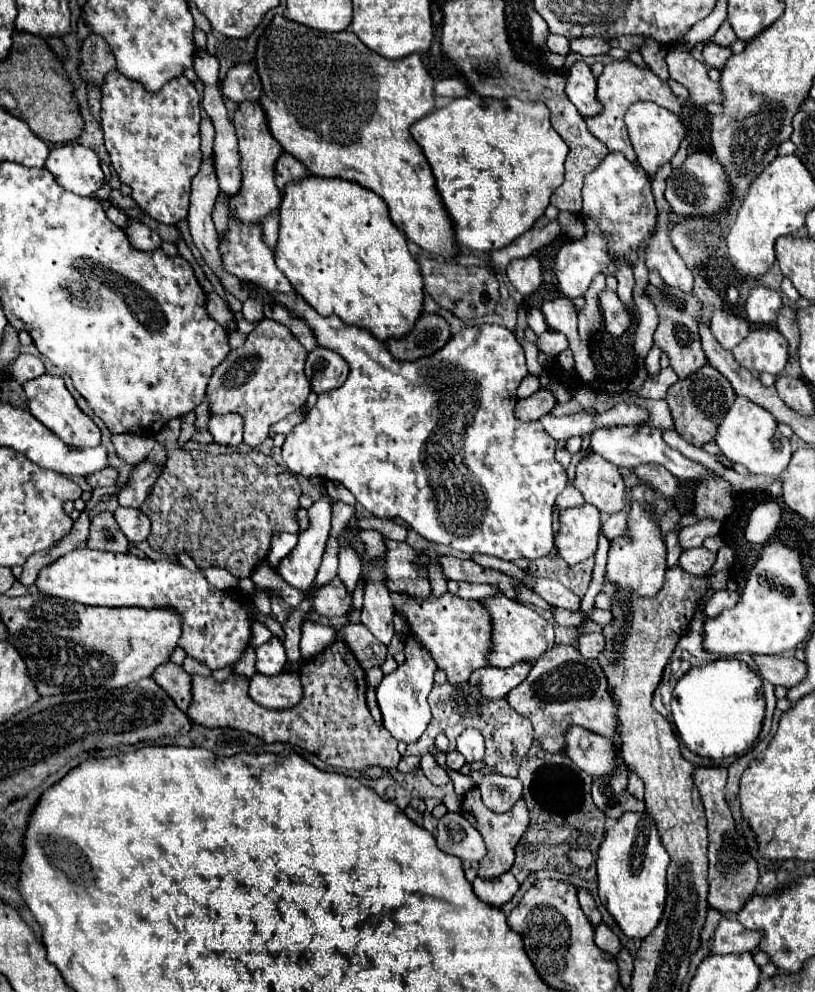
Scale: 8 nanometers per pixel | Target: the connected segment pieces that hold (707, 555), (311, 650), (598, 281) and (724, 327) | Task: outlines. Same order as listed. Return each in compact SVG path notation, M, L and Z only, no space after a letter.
M697 547L697 549L685 549L679 563L683 565L683 569L687 573L693 573L693 575L705 575L711 565L715 563L715 553L711 553L709 549L705 547Z
M303 621L301 623L301 655L303 659L313 657L321 653L325 647L329 647L335 639L335 629L315 623L315 621Z
M598 274L585 293L585 306L578 312L578 333L580 338L589 342L591 335L596 333L602 322L602 316L598 304L598 295L606 288L606 277Z
M715 311L709 327L711 327L715 339L725 349L733 349L737 343L741 343L749 335L749 323L735 317L729 311Z

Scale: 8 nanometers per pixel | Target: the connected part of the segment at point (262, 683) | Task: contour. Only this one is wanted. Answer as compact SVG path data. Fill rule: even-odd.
M283 671L273 677L255 673L249 681L249 697L269 709L287 709L299 703L303 687L295 671Z

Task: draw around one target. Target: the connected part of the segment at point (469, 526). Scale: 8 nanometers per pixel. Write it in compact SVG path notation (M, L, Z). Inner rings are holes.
M229 217L229 225L227 231L223 235L219 235L219 251L221 251L221 267L227 273L233 273L237 279L241 279L243 283L253 283L259 289L265 289L269 295L273 295L275 303L283 305L289 313L297 315L299 319L303 319L307 323L307 327L313 331L317 345L331 349L335 353L339 353L351 367L349 377L345 381L343 387L335 389L335 391L327 391L323 395L317 397L317 403L309 409L309 413L305 415L305 419L295 425L291 429L291 433L287 435L285 443L283 443L283 461L289 467L289 471L297 473L297 475L305 475L305 477L325 477L329 481L337 481L343 483L357 499L357 503L361 503L369 513L373 513L375 517L385 517L385 519L393 519L399 517L403 519L411 529L415 529L421 537L433 541L433 543L441 543L441 545L449 545L455 551L463 551L463 553L483 553L483 555L491 555L491 557L499 557L503 561L517 561L517 559L537 559L537 557L545 557L553 551L553 505L557 495L565 489L569 477L567 477L567 469L555 461L555 439L549 437L541 425L541 421L533 421L533 423L525 423L525 421L517 421L513 415L513 407L517 401L517 387L519 383L527 377L527 365L525 365L525 355L521 345L517 343L515 335L501 327L501 325L479 325L479 327L467 327L461 333L453 335L447 345L443 349L439 349L437 353L433 353L431 357L423 357L419 361L395 361L389 353L389 349L385 347L385 343L381 343L379 339L375 339L367 329L357 329L353 325L343 323L337 315L329 315L323 317L319 315L289 283L289 279L277 269L275 261L273 261L273 249L269 245L265 245L263 241L263 227L261 225L245 225L243 221L237 221L237 217Z

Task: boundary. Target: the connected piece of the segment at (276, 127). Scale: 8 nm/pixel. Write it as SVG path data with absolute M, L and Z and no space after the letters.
M275 17L269 33L269 37L265 35L259 39L255 53L257 71L263 83L259 101L265 109L269 129L283 151L307 165L309 173L315 177L339 177L371 189L387 203L395 227L401 229L409 241L431 255L443 259L457 257L459 249L457 241L453 241L453 221L449 221L449 213L445 213L423 149L409 133L409 127L433 109L435 99L434 79L420 55L391 61L367 49L351 31L313 31L285 17Z

